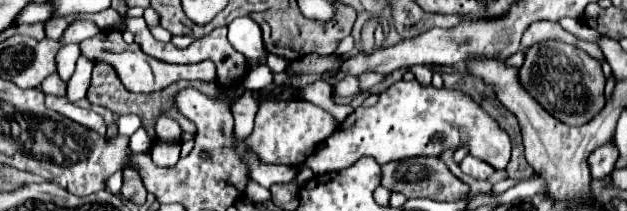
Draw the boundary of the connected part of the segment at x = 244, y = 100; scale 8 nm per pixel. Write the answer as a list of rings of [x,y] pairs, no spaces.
[[[245,92],[241,96],[241,100],[231,108],[233,116],[235,116],[235,128],[233,128],[233,138],[235,144],[243,144],[245,138],[251,136],[253,132],[253,118],[257,114],[257,102],[253,100],[251,92]]]

